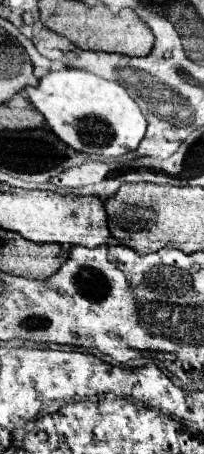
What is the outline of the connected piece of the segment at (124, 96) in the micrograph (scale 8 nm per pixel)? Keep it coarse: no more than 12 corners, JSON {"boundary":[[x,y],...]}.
{"boundary":[[80,68],[24,88],[78,152],[136,150],[146,118],[128,92]]}

